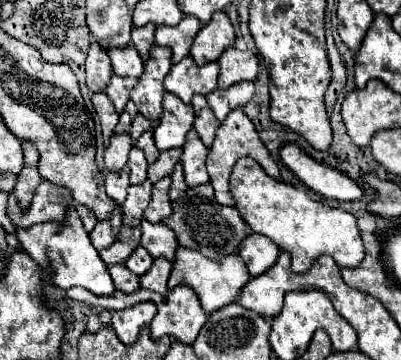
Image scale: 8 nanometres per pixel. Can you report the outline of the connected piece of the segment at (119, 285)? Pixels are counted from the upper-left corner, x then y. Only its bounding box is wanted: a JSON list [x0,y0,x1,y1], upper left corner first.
[107,265,139,293]

